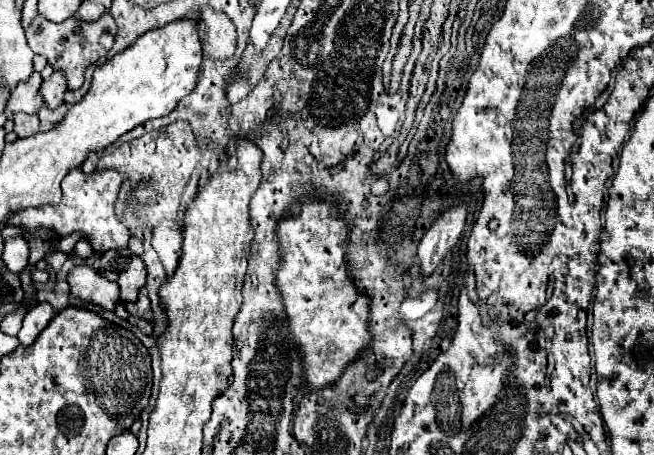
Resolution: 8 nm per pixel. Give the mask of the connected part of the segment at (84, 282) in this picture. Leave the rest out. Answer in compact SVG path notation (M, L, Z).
M76 265L68 275L66 281L70 285L70 293L78 297L80 301L100 305L102 309L114 311L118 303L118 289L116 283L104 281L92 267L88 265Z

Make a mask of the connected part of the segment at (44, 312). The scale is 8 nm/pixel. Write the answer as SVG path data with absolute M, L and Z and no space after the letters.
M36 303L24 317L22 321L22 329L16 335L20 345L32 345L36 341L36 337L42 333L42 329L50 323L50 319L54 317L54 309L50 303Z

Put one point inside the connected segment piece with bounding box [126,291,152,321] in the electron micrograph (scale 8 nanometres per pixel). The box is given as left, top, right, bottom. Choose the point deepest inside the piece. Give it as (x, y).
(141, 308)

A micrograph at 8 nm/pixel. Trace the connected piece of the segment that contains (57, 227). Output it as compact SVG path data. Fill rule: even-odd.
M72 169L68 177L64 179L62 187L62 201L58 205L42 205L42 207L30 207L20 213L16 213L16 225L22 225L28 231L36 229L52 229L60 235L70 235L74 231L84 231L90 239L92 249L96 251L108 251L108 249L124 249L130 239L130 231L120 225L120 221L114 215L114 201L118 197L120 185L124 177L118 171L106 169L106 171L94 171L86 175L82 169Z

